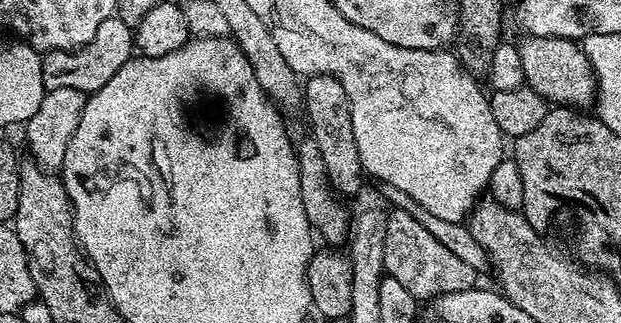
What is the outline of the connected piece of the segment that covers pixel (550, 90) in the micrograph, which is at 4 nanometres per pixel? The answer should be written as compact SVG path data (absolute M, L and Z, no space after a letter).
M523 36L517 42L524 63L526 85L536 90L547 102L558 107L586 107L595 100L598 78L586 58L586 50L577 40L568 37Z

